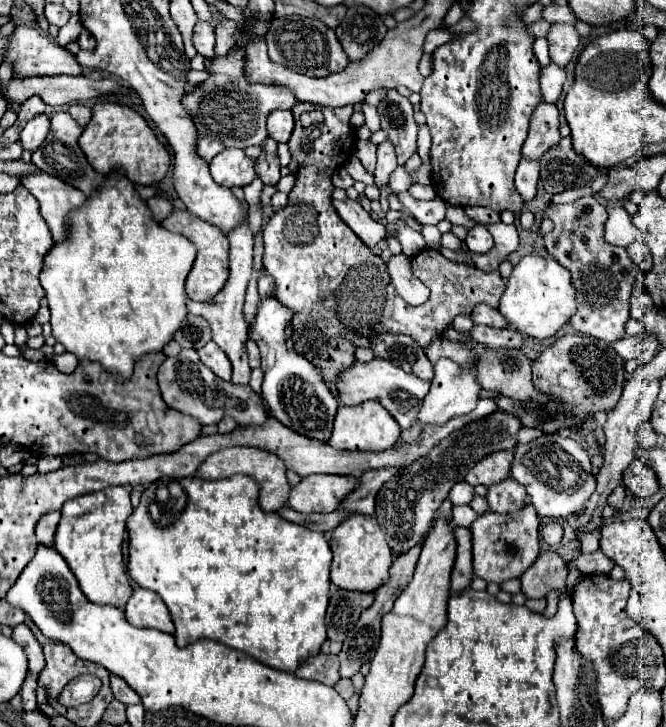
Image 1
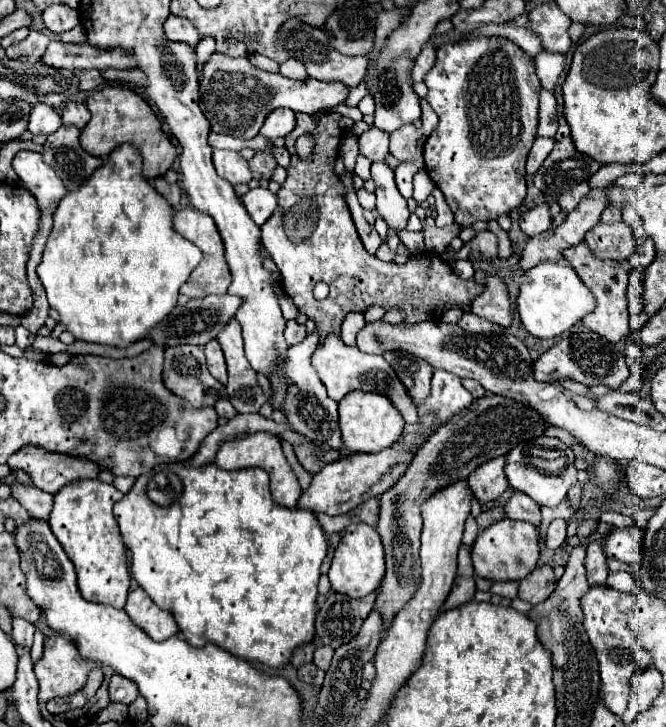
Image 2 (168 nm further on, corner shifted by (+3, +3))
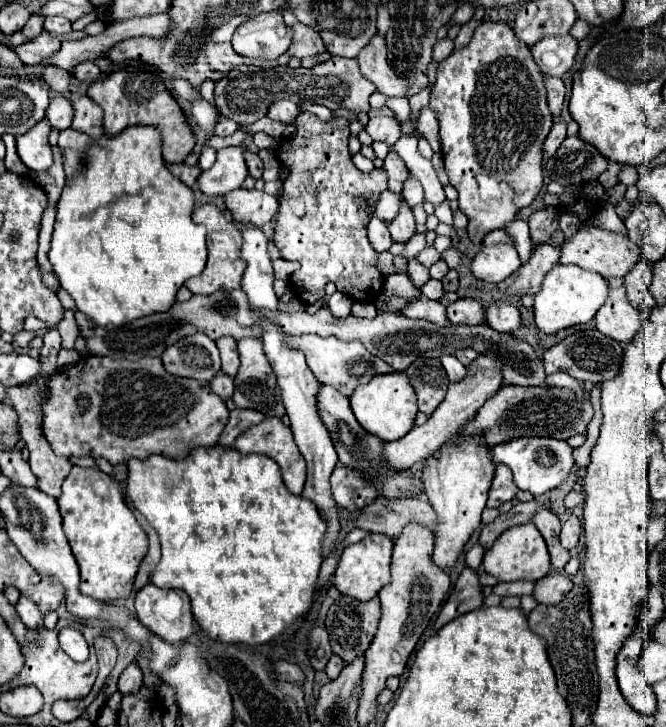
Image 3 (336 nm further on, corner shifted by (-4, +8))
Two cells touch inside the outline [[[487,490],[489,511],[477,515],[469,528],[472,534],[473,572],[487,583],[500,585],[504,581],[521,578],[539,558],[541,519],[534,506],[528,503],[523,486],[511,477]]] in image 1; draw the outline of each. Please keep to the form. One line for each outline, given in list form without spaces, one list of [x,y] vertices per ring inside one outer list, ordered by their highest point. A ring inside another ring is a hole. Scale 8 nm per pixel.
[[[511,477],[499,484],[494,484],[494,487],[488,487],[487,490],[489,511],[497,514],[513,515],[528,504],[525,489]]]
[[[531,503],[523,506],[519,512],[513,513],[513,515],[497,514],[493,511],[477,515],[472,527],[469,528],[472,534],[475,576],[487,583],[499,585],[510,579],[521,578],[522,574],[536,562],[541,553],[540,525],[541,519]]]

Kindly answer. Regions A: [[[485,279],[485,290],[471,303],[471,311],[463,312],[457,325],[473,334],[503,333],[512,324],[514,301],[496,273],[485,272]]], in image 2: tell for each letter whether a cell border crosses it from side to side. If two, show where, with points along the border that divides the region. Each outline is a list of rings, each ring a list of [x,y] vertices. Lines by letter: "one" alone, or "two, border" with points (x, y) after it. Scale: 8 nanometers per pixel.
A: two, border (470, 312), (495, 322), (504, 328)

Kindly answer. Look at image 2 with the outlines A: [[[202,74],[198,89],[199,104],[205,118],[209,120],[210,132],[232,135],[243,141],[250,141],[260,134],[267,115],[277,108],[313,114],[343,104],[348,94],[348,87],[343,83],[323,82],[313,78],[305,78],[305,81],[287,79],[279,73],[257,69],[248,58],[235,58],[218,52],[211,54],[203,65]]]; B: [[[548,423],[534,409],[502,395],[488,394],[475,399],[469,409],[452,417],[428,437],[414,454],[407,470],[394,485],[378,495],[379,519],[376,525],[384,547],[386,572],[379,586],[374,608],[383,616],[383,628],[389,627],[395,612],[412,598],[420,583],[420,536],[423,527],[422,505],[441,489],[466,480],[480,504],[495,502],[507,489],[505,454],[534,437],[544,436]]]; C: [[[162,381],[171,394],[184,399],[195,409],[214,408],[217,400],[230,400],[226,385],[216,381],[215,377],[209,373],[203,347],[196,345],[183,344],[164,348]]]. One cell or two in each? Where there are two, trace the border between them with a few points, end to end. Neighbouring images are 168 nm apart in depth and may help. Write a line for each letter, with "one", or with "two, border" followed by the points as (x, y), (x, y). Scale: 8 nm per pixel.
A: one
B: two, border (503, 456), (499, 455), (487, 460), (466, 479)
C: one

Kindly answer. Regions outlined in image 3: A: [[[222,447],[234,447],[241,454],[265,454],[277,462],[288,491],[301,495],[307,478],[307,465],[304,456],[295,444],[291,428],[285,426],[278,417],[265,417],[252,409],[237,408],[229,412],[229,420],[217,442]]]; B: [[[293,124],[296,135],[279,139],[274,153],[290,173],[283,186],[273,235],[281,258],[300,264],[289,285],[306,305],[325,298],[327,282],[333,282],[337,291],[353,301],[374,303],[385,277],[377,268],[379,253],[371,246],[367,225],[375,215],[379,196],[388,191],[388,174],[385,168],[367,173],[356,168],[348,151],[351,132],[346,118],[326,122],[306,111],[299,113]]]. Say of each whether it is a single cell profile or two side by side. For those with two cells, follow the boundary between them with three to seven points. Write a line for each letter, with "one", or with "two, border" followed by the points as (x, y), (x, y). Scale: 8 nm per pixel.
A: two, border (264, 416), (259, 423), (248, 427), (233, 442), (233, 446)
B: one

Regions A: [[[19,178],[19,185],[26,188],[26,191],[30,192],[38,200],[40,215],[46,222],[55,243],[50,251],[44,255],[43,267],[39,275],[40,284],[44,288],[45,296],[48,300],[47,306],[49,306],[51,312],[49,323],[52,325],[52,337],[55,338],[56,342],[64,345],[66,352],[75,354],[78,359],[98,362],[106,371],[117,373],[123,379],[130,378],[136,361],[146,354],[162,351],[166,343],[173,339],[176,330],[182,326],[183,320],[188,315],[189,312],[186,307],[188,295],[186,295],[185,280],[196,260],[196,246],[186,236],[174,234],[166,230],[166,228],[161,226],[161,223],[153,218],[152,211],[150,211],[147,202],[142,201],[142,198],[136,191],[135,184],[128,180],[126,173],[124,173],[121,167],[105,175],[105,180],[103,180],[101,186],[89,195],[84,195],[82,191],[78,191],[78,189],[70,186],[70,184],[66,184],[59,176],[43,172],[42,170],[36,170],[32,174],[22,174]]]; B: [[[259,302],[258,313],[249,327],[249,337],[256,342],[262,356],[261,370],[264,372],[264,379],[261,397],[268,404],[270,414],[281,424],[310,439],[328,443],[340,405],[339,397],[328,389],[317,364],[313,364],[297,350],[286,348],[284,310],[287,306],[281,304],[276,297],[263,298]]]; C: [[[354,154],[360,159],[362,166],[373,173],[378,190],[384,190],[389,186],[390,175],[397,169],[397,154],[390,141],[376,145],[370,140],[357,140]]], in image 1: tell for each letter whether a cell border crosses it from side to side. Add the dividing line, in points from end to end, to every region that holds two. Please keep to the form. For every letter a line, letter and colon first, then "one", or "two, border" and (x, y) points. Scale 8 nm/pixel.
A: two, border (87, 195), (85, 201), (67, 215), (64, 238), (62, 241), (55, 243)
B: one
C: two, border (378, 145), (376, 159), (373, 172)

